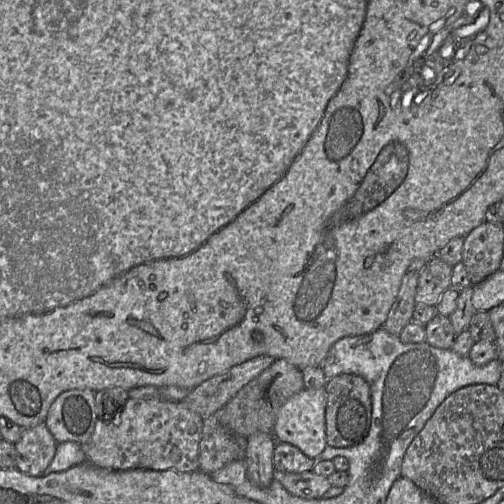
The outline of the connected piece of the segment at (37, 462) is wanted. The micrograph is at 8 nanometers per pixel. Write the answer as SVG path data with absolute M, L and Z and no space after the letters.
M45 423L23 429L20 440L14 444L16 469L30 476L42 476L53 460L57 444Z

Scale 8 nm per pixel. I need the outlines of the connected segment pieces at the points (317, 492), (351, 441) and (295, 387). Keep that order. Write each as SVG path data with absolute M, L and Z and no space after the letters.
M274 468L274 479L278 480L290 494L306 499L322 498L332 487L327 477L315 474L312 470L287 473Z
M339 374L329 379L325 389L327 392L325 409L327 445L345 448L361 443L368 434L372 416L371 389L368 382L359 375Z
M285 359L275 360L260 375L246 384L216 414L233 434L248 438L254 433L273 434L280 407L294 394L304 389L302 371Z

